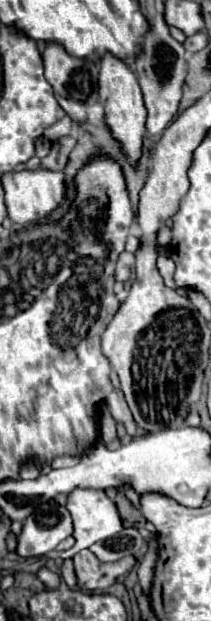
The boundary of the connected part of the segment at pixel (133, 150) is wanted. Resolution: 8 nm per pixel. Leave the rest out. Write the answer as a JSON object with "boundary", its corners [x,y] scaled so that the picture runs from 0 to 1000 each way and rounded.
{"boundary":[[[517,85],[469,101],[469,159],[498,172],[498,198],[526,217],[564,227],[573,246],[602,253],[621,266],[649,266],[678,243],[678,221],[697,217],[697,205],[687,205],[697,179],[678,169],[678,150],[640,114]]]}

